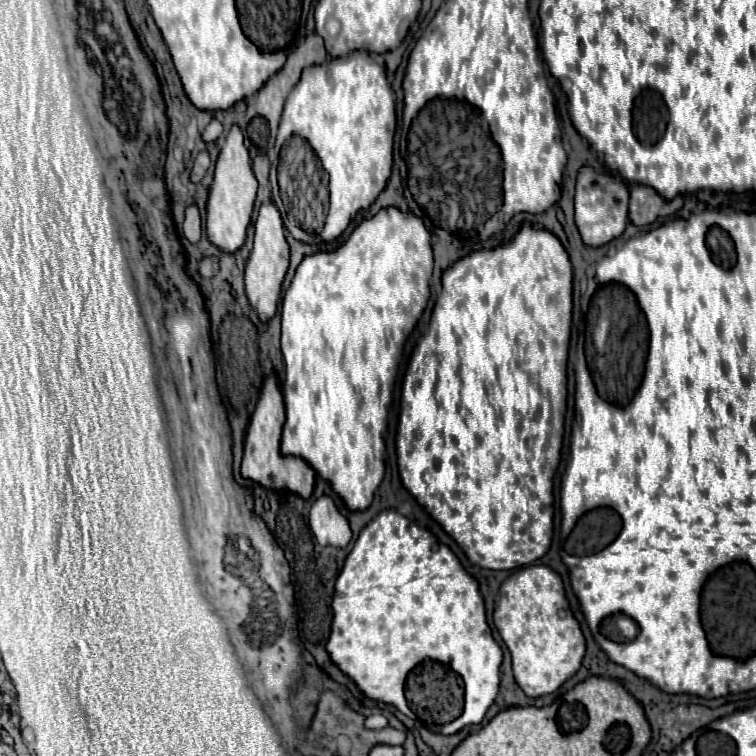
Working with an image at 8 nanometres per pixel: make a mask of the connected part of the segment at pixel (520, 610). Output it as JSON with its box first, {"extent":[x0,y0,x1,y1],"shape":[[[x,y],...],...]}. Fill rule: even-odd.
{"extent":[494,565,586,697],"shape":[[[530,565],[512,573],[500,587],[494,623],[510,649],[518,685],[530,697],[554,693],[572,677],[586,653],[586,639],[570,611],[562,579],[546,565]]]}

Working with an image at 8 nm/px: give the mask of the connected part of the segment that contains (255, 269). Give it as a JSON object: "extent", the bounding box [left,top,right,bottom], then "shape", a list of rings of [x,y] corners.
{"extent":[246,203,290,321],"shape":[[[264,203],[260,207],[260,215],[256,221],[256,237],[254,237],[254,249],[246,261],[246,295],[250,305],[256,309],[262,321],[274,317],[278,309],[278,299],[282,291],[282,281],[288,271],[288,261],[290,261],[290,251],[288,251],[288,241],[284,235],[282,227],[282,217],[280,211],[276,209],[274,203]]]}

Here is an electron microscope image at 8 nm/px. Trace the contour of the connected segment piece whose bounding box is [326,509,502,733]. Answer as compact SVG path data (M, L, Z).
M394 509L380 511L362 529L354 549L344 561L344 567L336 579L332 609L334 621L326 649L332 661L356 681L366 697L392 703L408 715L408 703L404 697L406 675L422 659L436 659L450 665L464 679L466 691L462 713L448 725L446 731L454 733L464 725L478 725L484 719L488 707L498 695L502 649L494 641L486 623L486 609L478 581L464 571L454 551L440 543L428 529L418 527Z

